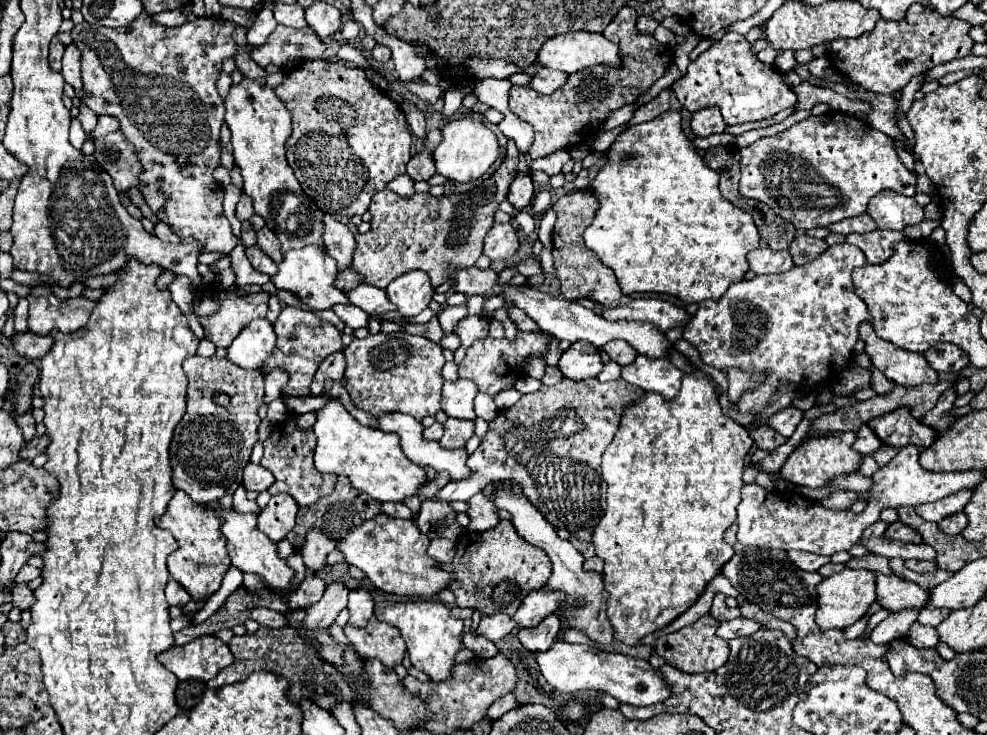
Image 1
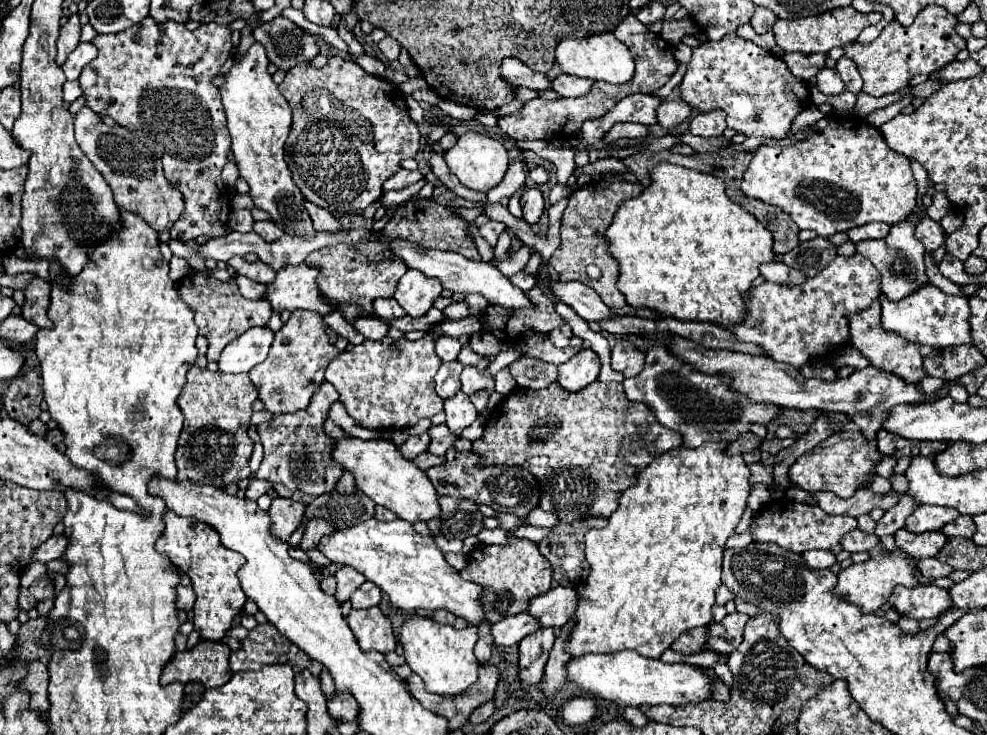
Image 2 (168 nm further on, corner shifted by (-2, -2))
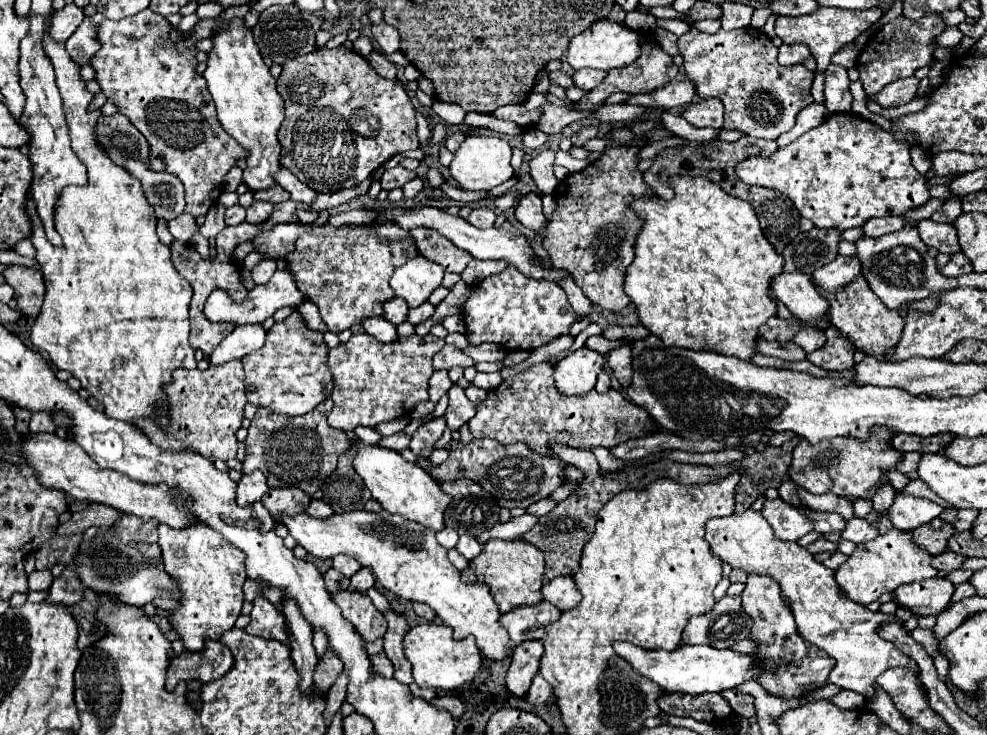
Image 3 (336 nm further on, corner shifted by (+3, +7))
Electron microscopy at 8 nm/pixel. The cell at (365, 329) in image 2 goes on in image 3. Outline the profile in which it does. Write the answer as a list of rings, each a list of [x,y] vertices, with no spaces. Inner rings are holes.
[[[368,318],[362,322],[366,334],[378,338],[380,342],[384,344],[390,344],[390,342],[396,342],[400,336],[396,332],[396,326],[390,324],[386,318]]]

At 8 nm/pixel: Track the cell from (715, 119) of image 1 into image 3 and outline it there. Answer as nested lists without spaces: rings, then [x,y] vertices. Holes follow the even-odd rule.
[[[708,98],[708,100],[698,100],[692,102],[686,110],[684,110],[684,118],[696,126],[696,128],[722,128],[722,114],[724,114],[724,106],[720,98]]]

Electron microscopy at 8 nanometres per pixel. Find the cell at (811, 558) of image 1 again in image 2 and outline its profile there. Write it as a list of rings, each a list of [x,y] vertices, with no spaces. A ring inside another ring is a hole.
[[[807,551],[803,553],[805,565],[809,565],[809,569],[831,569],[837,559],[831,551]]]

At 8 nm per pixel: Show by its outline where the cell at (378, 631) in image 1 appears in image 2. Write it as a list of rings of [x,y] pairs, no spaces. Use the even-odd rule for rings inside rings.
[[[379,607],[351,609],[347,623],[363,651],[379,651],[383,655],[395,651],[397,641],[391,621],[381,613]]]

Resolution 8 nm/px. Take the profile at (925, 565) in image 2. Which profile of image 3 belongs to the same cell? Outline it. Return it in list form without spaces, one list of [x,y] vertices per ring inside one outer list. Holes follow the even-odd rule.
[[[946,550],[946,552],[944,552],[944,556],[934,556],[934,558],[932,558],[932,566],[934,566],[936,570],[946,570],[946,572],[952,572],[952,570],[960,568],[960,566],[964,564],[964,560],[966,560],[964,556],[954,554],[954,552]]]

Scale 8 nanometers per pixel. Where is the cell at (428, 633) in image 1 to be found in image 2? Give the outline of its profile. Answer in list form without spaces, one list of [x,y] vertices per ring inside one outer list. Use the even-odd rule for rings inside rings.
[[[409,615],[399,629],[399,641],[403,645],[409,667],[425,681],[425,689],[429,693],[457,695],[477,681],[479,663],[473,655],[477,629],[473,627],[455,629],[453,625],[441,625],[431,617]]]

